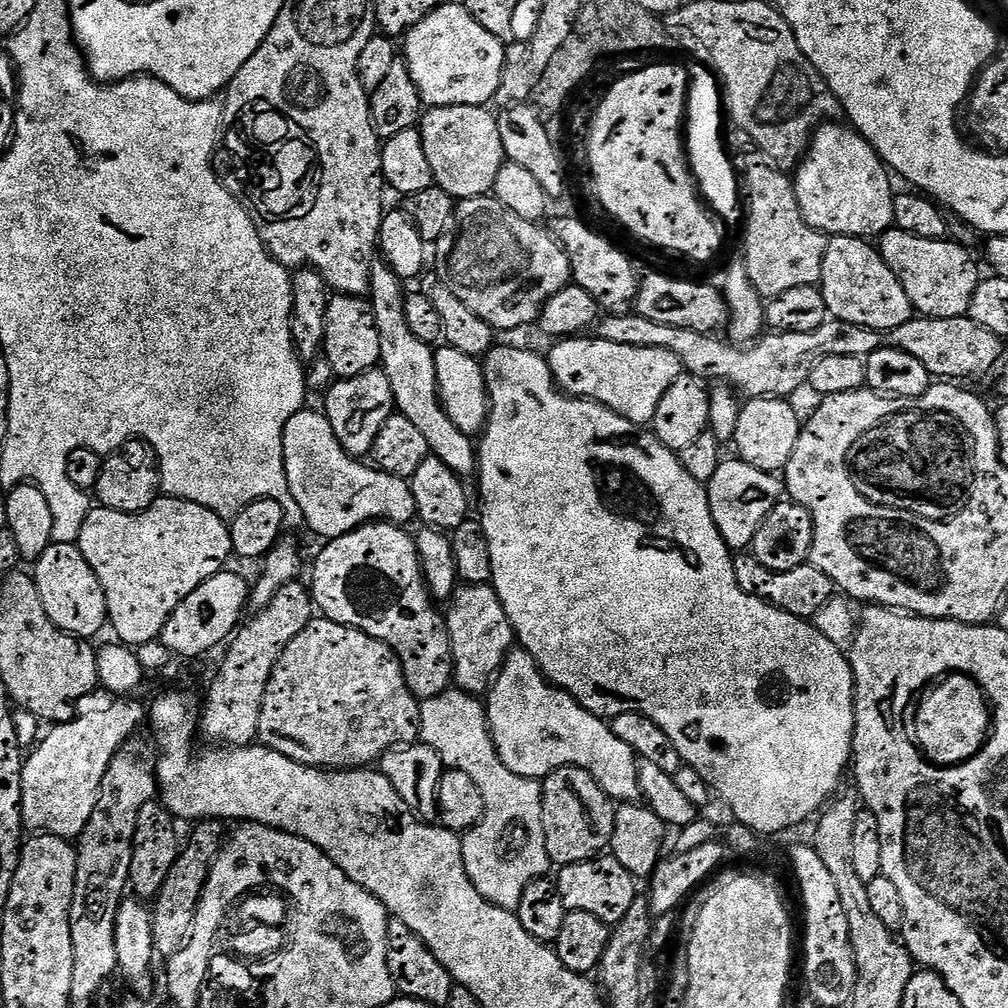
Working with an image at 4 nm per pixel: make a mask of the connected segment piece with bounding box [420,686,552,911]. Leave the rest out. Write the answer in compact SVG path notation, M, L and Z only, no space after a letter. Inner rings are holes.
M455 686L434 698L420 701L420 740L440 755L445 769L467 774L478 785L482 793L483 816L461 837L463 864L475 889L487 901L515 911L521 901L522 890L530 882L543 879L552 868L541 820L543 783L507 770L488 733L485 701ZM508 826L519 828L524 834L524 841L509 856L502 851Z

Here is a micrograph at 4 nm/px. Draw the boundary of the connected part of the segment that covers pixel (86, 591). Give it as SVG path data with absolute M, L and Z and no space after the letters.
M53 542L42 554L42 558L34 561L34 579L38 586L38 594L42 594L42 606L63 632L81 638L93 638L108 624L108 607L106 594L86 558L82 558L76 544L58 544Z

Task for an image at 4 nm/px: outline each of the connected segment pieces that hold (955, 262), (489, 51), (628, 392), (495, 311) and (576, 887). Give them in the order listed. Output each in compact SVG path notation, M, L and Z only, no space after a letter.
M891 227L878 237L878 247L886 266L894 270L906 290L913 309L919 315L934 318L958 318L968 315L974 290L982 279L965 245L951 239L918 238L906 230Z
M450 2L436 8L426 18L422 18L422 22L415 24L402 40L402 56L408 62L410 74L420 91L420 99L433 108L455 104L487 105L487 100L499 93L505 51L505 41L494 38L494 34L481 26L460 2Z
M564 338L552 348L552 353L547 353L546 359L550 370L552 371L552 379L567 395L577 397L581 400L595 400L597 404L604 404L610 410L614 410L622 418L626 418L630 422L641 426L651 425L654 418L654 410L658 410L658 402L662 402L662 394L666 394L666 390L670 390L670 386L674 386L674 382L682 374L682 365L679 358L670 350L665 348L647 348L646 346L618 346L618 342L606 342L599 338L591 338L592 340L584 340L588 338Z
M495 195L461 199L456 206L456 220L458 228L460 224L460 233L452 244L452 257L448 260L446 280L455 288L458 298L462 298L462 302L466 302L466 306L470 306L474 314L488 320L492 328L520 328L531 320L533 323L534 318L540 315L541 298L553 296L558 290L573 283L570 258L564 252L560 241L551 231L544 229L543 232L533 221L518 218L518 214L502 206L502 202L497 200Z
M601 854L586 862L565 864L559 872L560 876L555 877L555 882L568 910L583 910L585 914L594 914L594 918L602 918L602 922L610 926L620 924L622 918L626 918L626 910L630 910L630 906L634 906L638 899L637 877L632 876L630 870L626 870L626 866L622 866L622 862L618 862L611 854Z

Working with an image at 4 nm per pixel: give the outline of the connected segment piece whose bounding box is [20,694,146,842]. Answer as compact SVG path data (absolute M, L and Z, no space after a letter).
M93 694L87 696L85 700L82 701L80 707L77 711L76 717L70 722L65 724L58 724L49 727L48 733L44 736L44 741L37 746L36 749L31 753L27 753L26 759L24 761L24 769L22 770L22 806L20 807L20 817L24 819L25 829L31 830L36 834L47 834L49 836L58 836L62 840L67 840L69 842L75 841L82 834L82 830L86 830L86 822L90 822L90 814L94 814L94 806L98 806L98 790L102 786L102 778L106 774L106 770L110 766L110 762L116 756L117 752L121 751L125 747L124 739L139 726L140 722L145 721L146 718L146 708L139 704L138 701L132 700L136 698L125 698L120 694Z

